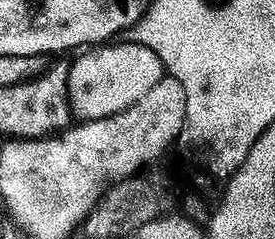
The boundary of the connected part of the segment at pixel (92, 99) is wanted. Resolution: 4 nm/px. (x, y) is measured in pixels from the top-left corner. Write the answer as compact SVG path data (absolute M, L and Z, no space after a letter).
M127 40L122 44L108 42L79 53L80 55L67 69L66 90L69 94L70 115L79 123L84 121L96 121L100 118L114 116L122 112L130 105L134 105L140 98L148 94L162 80L166 74L160 58L146 46L140 46L133 40Z

